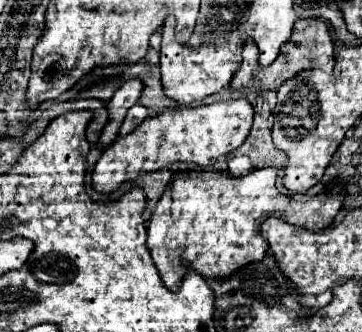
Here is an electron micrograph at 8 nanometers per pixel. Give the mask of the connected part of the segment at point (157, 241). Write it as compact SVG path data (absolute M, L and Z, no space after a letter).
M275 168L251 170L243 178L205 170L175 174L171 186L157 202L151 222L147 224L147 250L161 274L163 284L171 292L179 290L181 280L189 270L195 270L205 280L219 280L229 278L251 262L263 260L269 246L261 238L259 230L271 216L315 232L327 228L343 206L341 186L335 186L335 194L321 194L305 200L281 196L275 186L275 178Z

